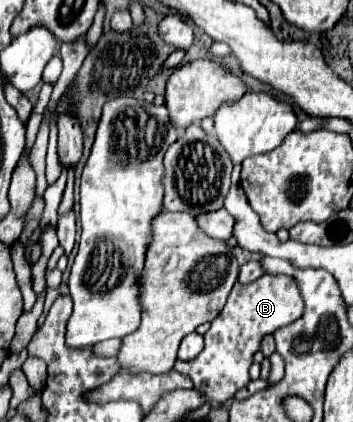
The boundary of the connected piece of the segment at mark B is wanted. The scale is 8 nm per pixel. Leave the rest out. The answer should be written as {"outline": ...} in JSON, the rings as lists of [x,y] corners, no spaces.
{"outline":[[[263,276],[247,286],[237,282],[227,298],[227,304],[211,322],[211,328],[205,334],[205,348],[201,354],[183,366],[177,362],[175,370],[189,376],[195,384],[195,390],[209,398],[213,404],[227,402],[239,388],[249,382],[249,366],[253,364],[253,354],[259,350],[261,338],[285,324],[291,324],[301,314],[303,298],[293,278]]]}

